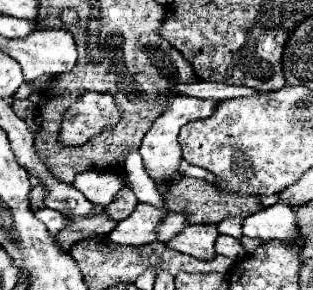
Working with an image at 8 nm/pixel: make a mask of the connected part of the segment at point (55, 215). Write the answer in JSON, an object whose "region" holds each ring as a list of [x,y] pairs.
{"region":[[[49,208],[37,210],[35,216],[37,216],[39,220],[43,218],[43,224],[47,224],[47,230],[49,230],[53,236],[67,226],[67,218],[65,218],[61,212],[55,212],[55,210],[49,210]]]}

